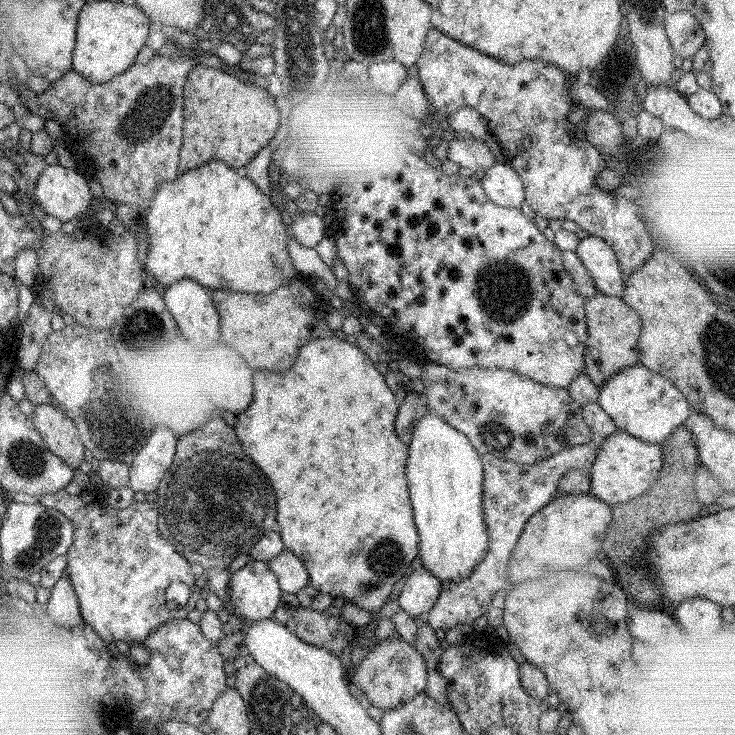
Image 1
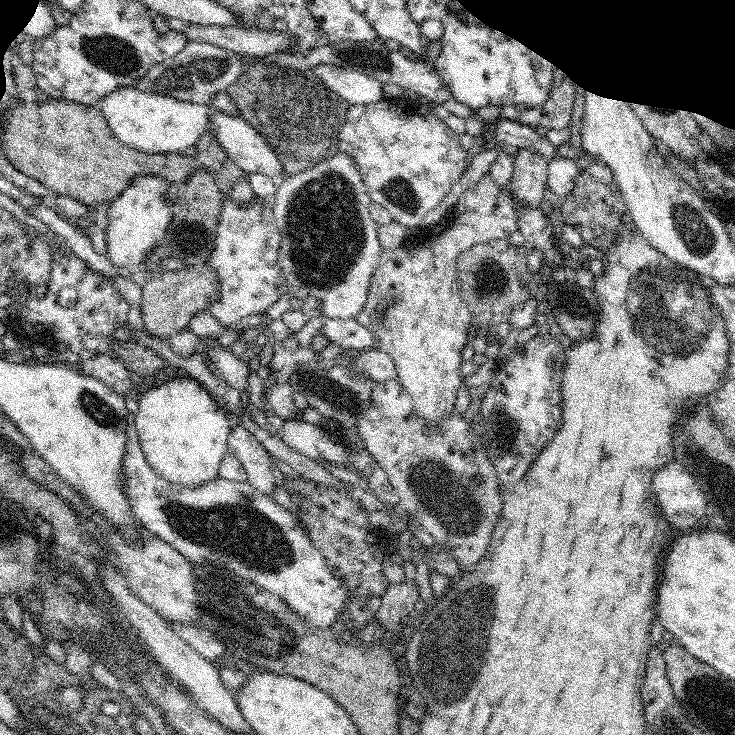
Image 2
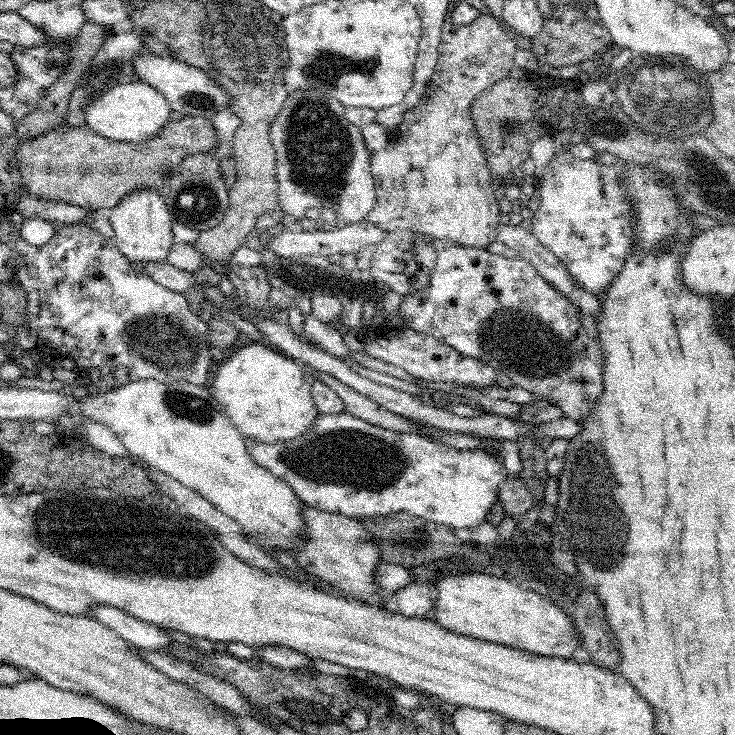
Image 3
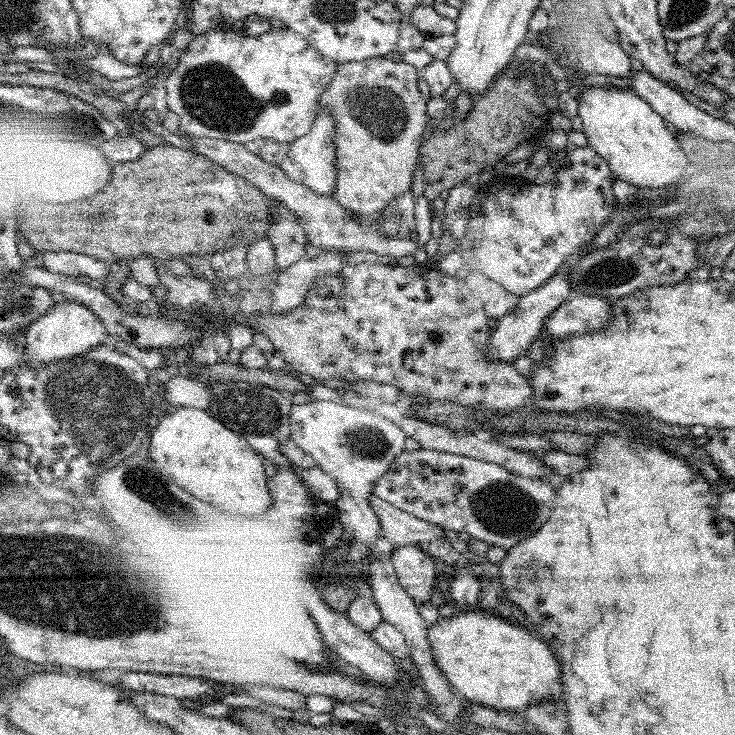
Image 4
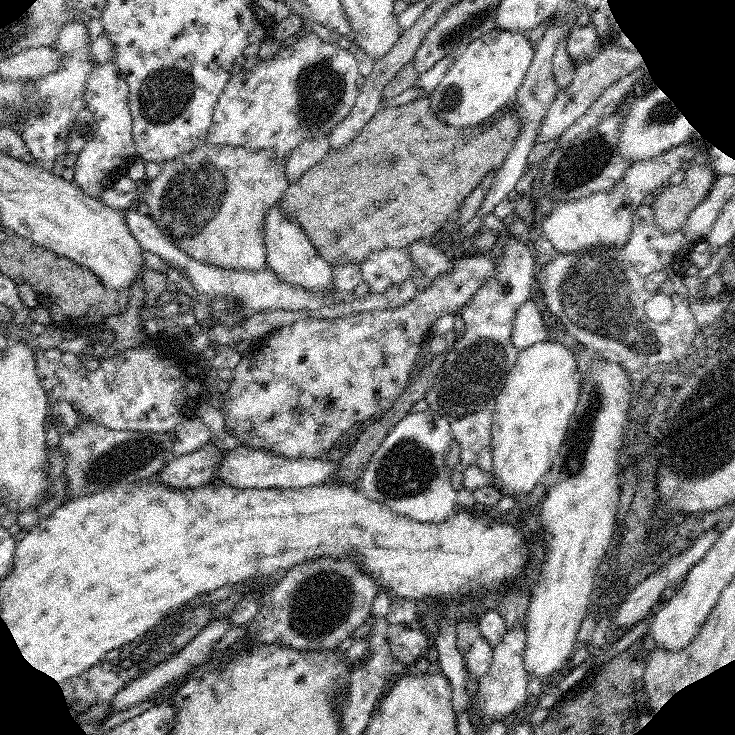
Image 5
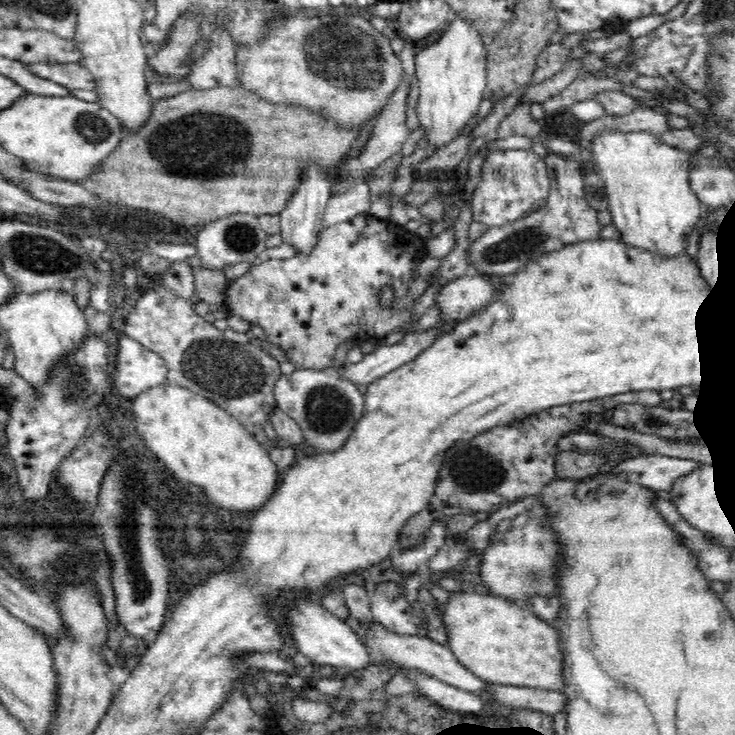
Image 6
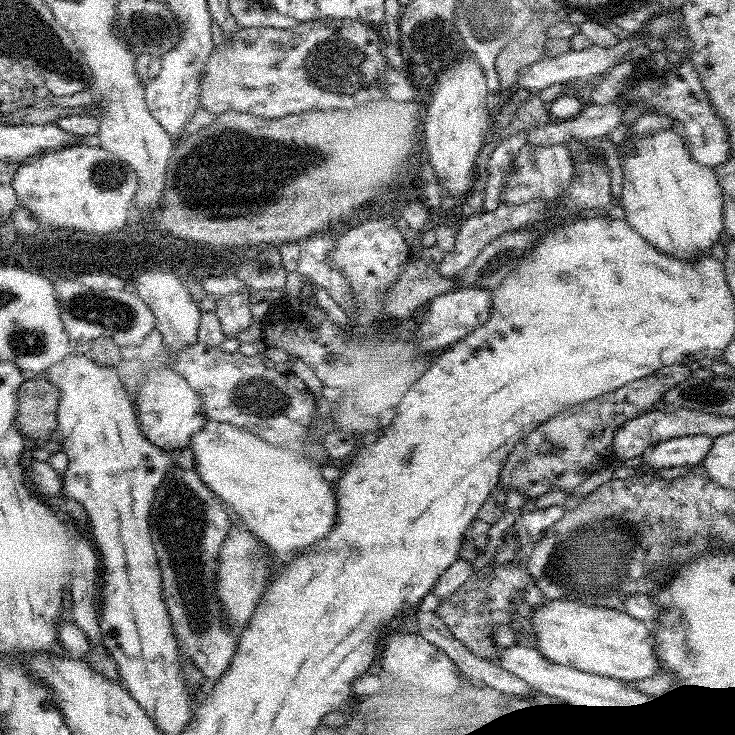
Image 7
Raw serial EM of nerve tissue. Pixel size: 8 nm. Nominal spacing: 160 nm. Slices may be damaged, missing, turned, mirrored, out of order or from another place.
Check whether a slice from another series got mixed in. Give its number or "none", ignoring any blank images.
1

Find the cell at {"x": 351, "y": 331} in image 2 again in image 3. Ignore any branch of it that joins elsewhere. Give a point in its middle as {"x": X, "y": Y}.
{"x": 348, "y": 240}

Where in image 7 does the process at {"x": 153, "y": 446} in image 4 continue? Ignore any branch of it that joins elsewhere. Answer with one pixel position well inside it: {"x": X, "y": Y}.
{"x": 287, "y": 502}

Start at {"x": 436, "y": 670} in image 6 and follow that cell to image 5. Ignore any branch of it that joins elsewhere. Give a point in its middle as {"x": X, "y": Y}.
{"x": 502, "y": 689}

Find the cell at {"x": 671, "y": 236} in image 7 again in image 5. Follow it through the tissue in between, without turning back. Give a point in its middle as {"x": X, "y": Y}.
{"x": 9, "y": 443}

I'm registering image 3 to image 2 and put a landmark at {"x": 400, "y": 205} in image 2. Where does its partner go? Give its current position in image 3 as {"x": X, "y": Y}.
{"x": 379, "y": 91}

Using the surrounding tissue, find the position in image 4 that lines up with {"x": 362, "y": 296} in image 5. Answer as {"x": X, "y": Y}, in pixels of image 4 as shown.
{"x": 291, "y": 283}

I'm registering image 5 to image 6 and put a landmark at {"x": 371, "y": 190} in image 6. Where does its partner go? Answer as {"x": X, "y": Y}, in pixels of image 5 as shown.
{"x": 250, "y": 315}

